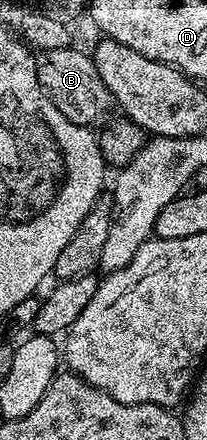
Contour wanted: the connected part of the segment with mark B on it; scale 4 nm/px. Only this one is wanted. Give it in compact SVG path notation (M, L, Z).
M70 45L38 51L35 58L37 80L49 96L49 100L53 100L57 112L65 116L65 120L73 120L73 124L78 126L95 128L108 117L106 114L113 110L113 99L109 88L105 88L105 80L97 76L94 57L90 53L82 54L75 49L74 45Z

